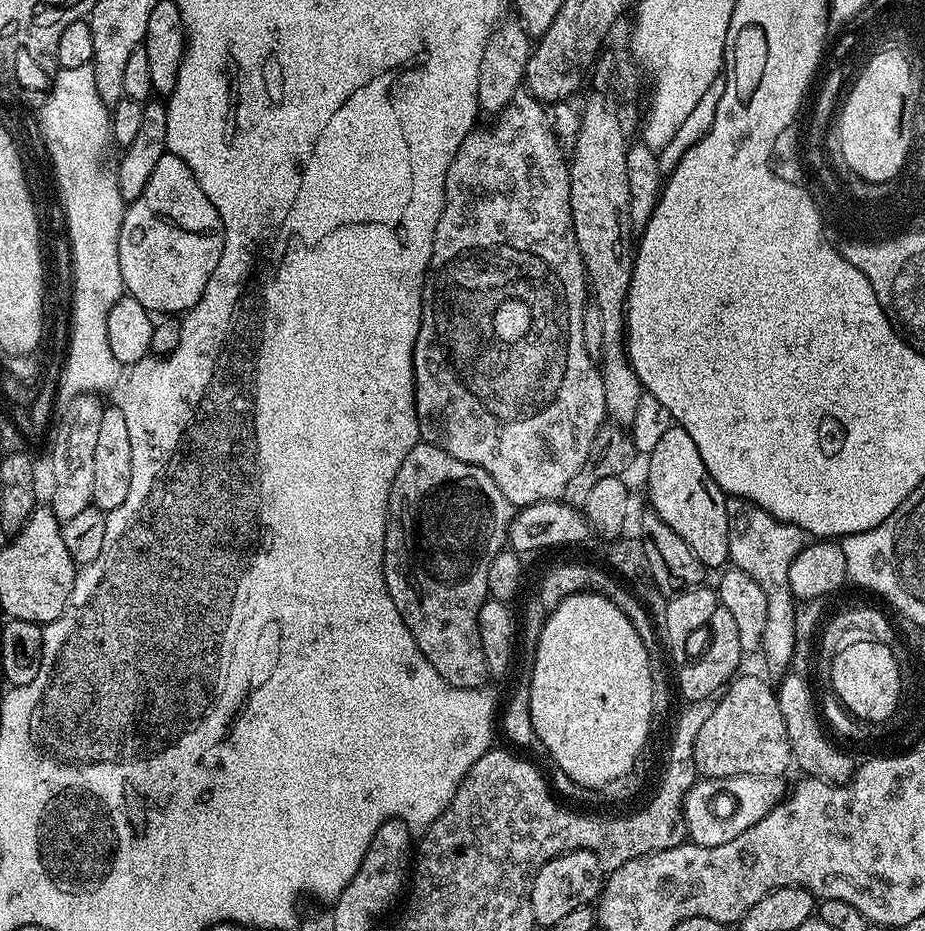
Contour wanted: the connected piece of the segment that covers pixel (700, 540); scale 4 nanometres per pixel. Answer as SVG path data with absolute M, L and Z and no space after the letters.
M673 426L662 434L658 446L647 457L648 460L648 500L651 511L658 514L703 564L705 569L720 570L729 563L728 559L728 518L730 500L724 491L710 478L698 446L686 430Z

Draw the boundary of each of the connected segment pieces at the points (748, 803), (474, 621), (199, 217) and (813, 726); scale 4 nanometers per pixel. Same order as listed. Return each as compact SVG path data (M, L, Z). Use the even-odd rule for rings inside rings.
M738 774L737 776L713 776L697 779L696 785L686 794L684 799L684 821L688 827L688 840L698 846L722 846L722 842L730 842L730 838L738 838L742 830L750 830L754 822L766 816L768 811L780 803L786 795L785 781L778 776L755 776L754 774ZM720 796L729 796L733 808L728 816L716 813L716 803Z
M423 442L416 444L414 450L410 450L406 458L402 458L402 466L398 466L398 474L394 474L394 482L390 486L388 525L384 531L384 581L388 587L388 593L390 598L394 598L394 606L398 606L398 614L402 614L402 622L406 622L406 630L410 630L426 662L430 662L430 666L434 666L434 670L438 670L438 674L442 674L446 682L459 688L482 688L489 679L486 658L482 654L482 642L478 634L478 610L484 601L489 599L486 574L490 570L490 562L494 562L498 553L505 551L508 527L513 515L513 504L506 498L506 494L502 494L502 490L498 490L498 486L494 486L494 478L490 478L486 470L478 466L470 466L470 462L458 462L458 458L446 454L446 450L433 444Z
M165 154L158 158L154 165L154 174L150 174L150 182L125 207L122 226L118 234L118 266L122 270L124 291L133 296L149 313L173 314L187 313L202 298L206 290L206 282L210 282L210 274L214 274L214 266L218 266L218 258L222 258L224 245L224 223L220 221L218 210L202 194L202 186L194 178L190 166L182 158Z
M795 670L789 671L779 684L775 689L778 710L782 710L782 719L786 722L786 734L790 738L792 755L798 768L800 764L801 773L817 776L819 780L830 780L834 784L842 784L852 779L854 763L852 764L851 758L835 744L836 740L826 731L817 701L814 698L812 701L811 686Z

